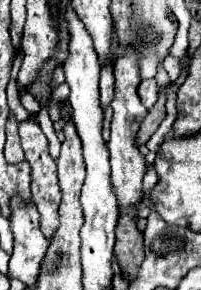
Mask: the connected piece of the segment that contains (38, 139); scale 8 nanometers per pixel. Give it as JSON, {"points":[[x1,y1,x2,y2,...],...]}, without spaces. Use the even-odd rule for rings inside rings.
{"points":[[31,116,29,120,19,124,19,136,21,136,21,146,25,150,25,160,31,164,31,200,37,204,39,214,41,214,41,230,47,238,53,236,53,232,59,226,57,220,57,208,61,204,61,188,57,182,57,164,55,160,49,156,49,142,45,138,45,134,39,128,39,122,35,116]]}

